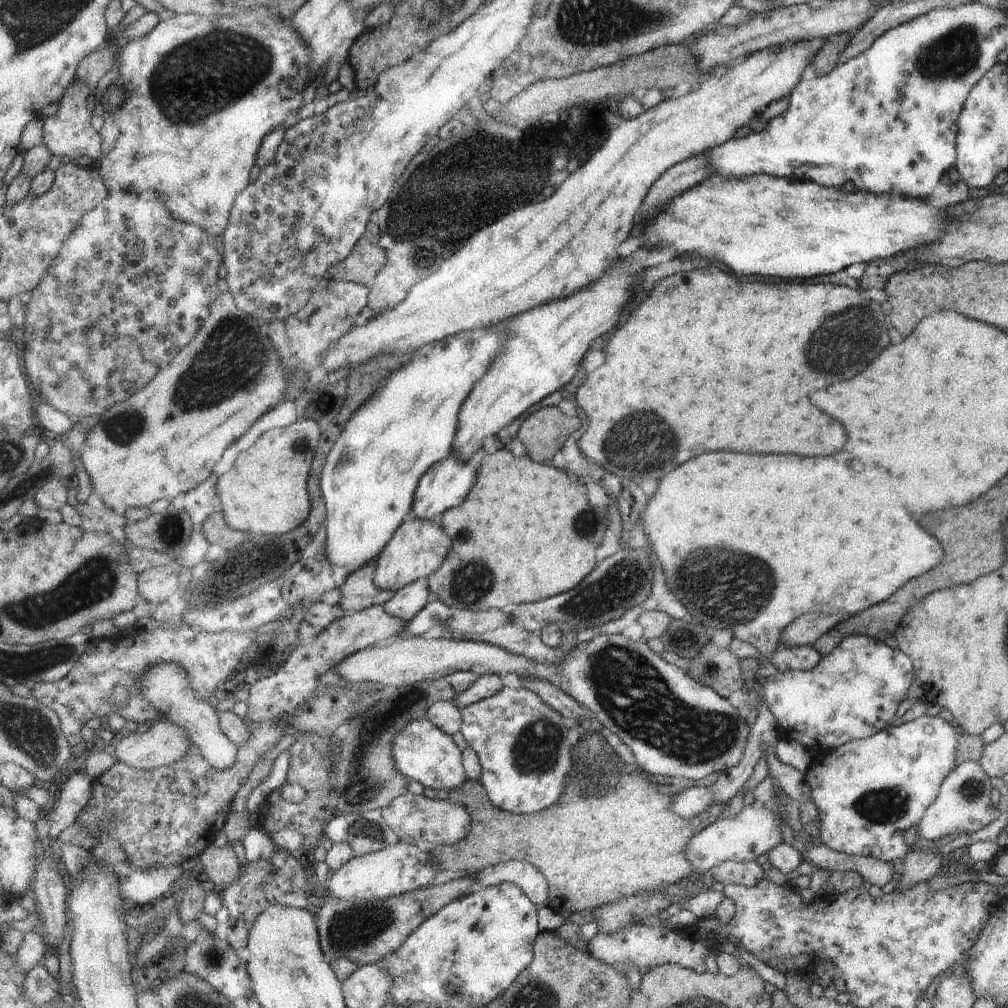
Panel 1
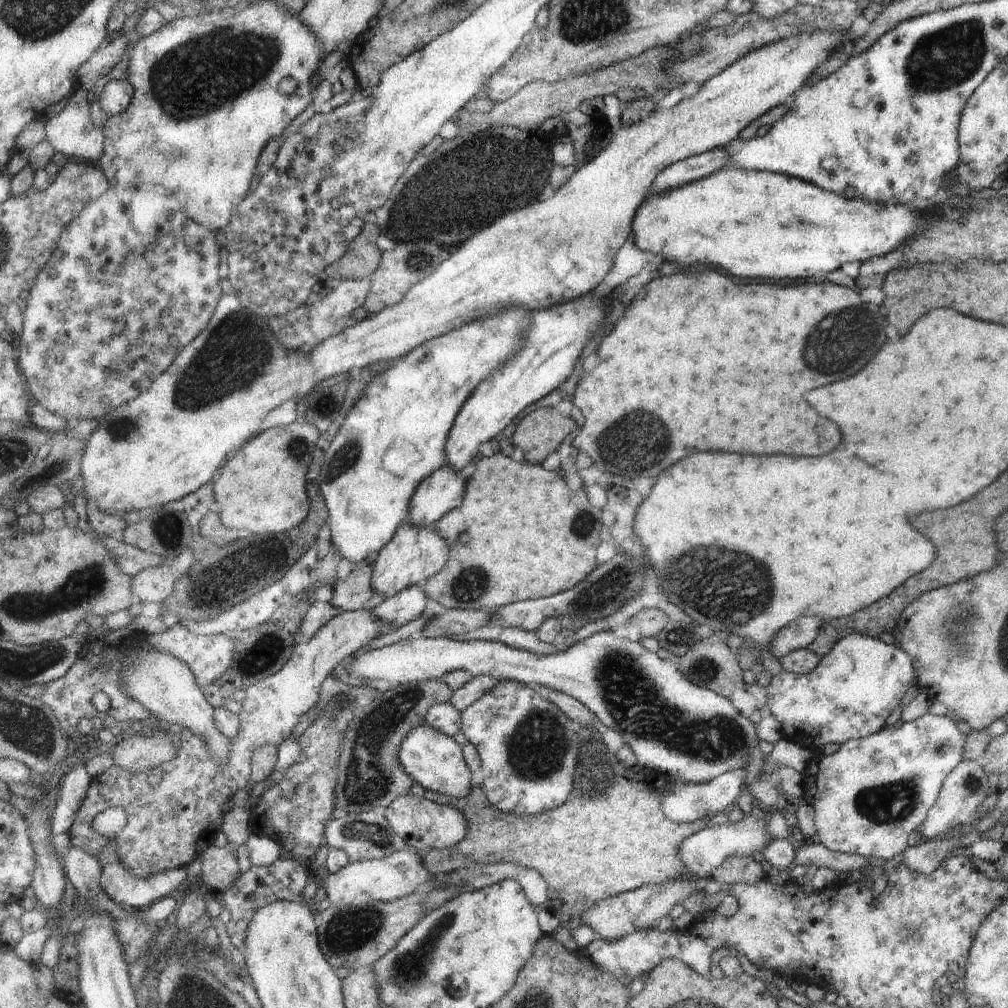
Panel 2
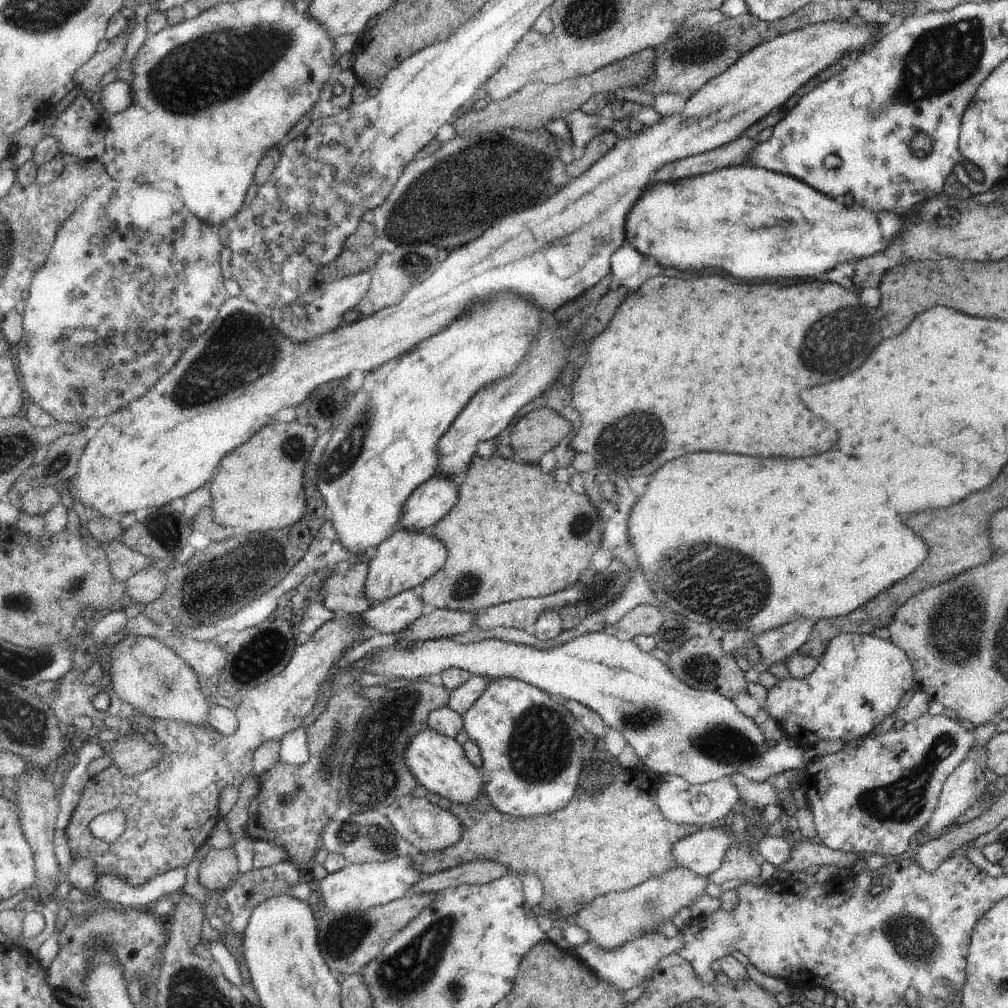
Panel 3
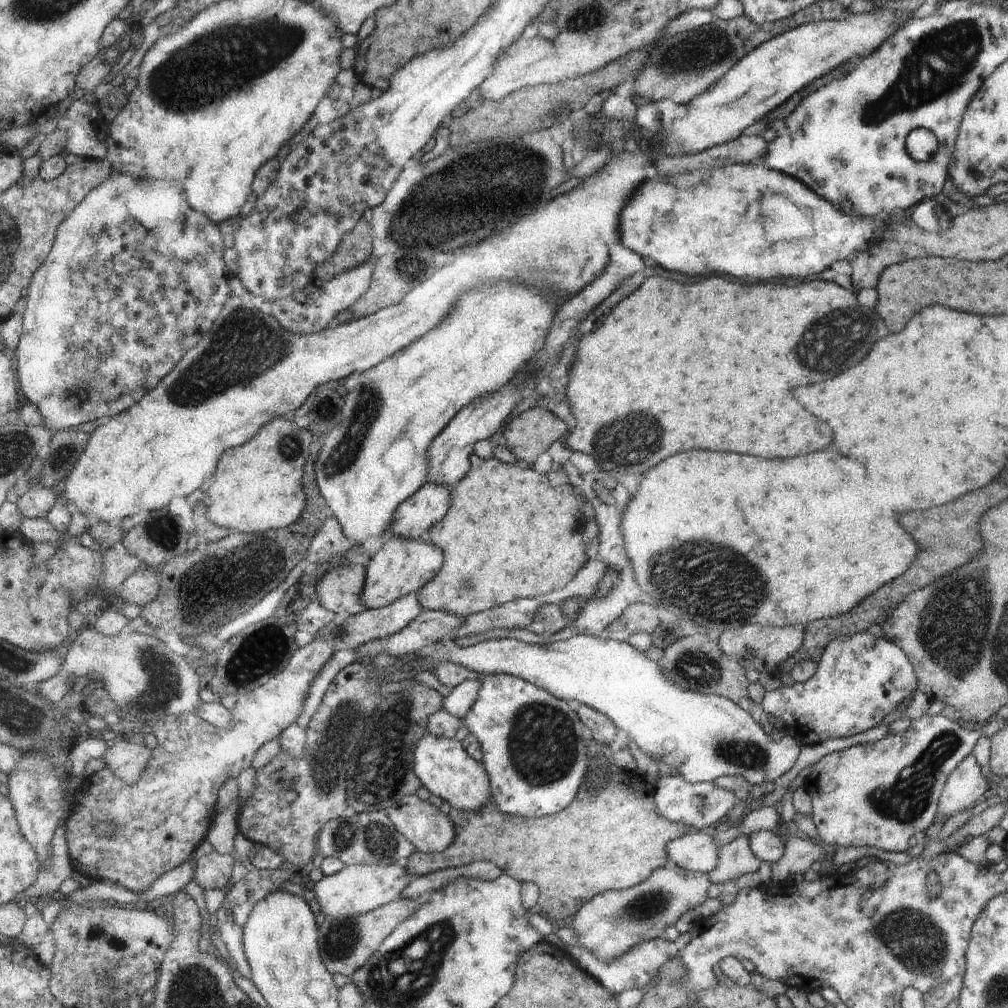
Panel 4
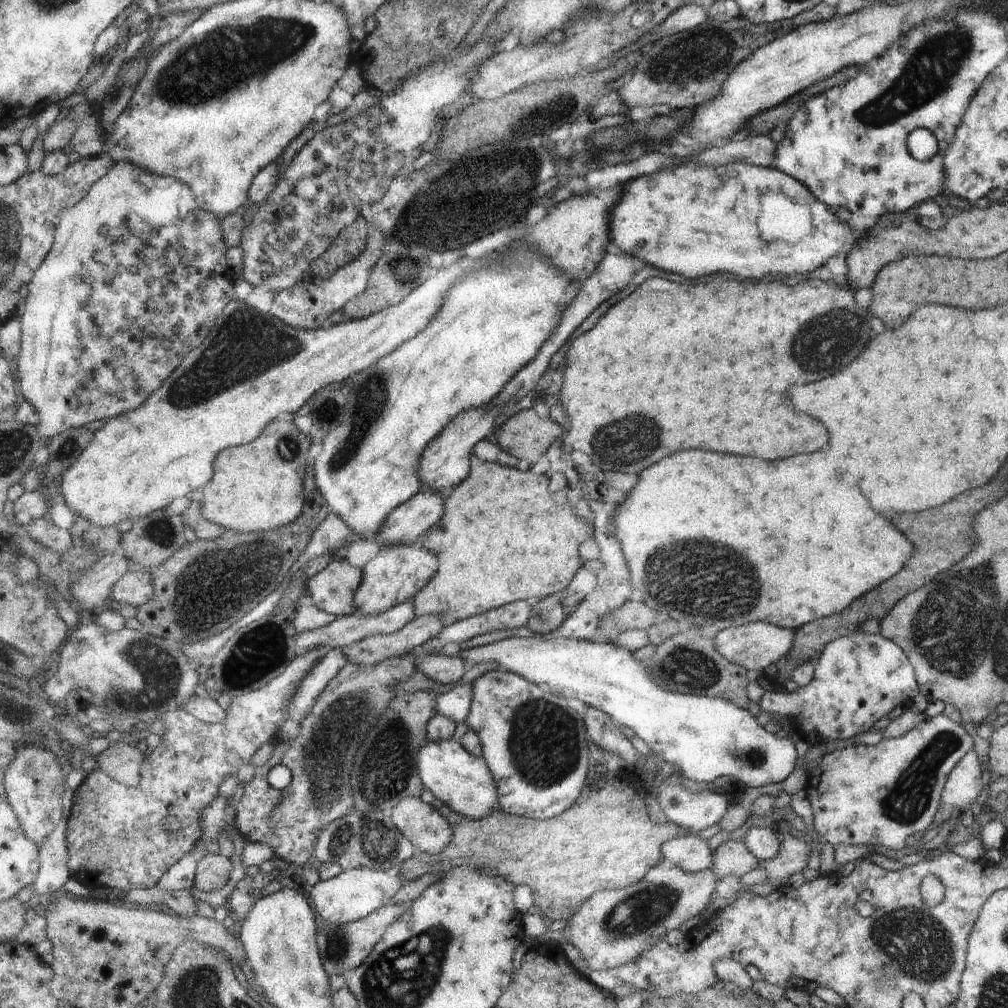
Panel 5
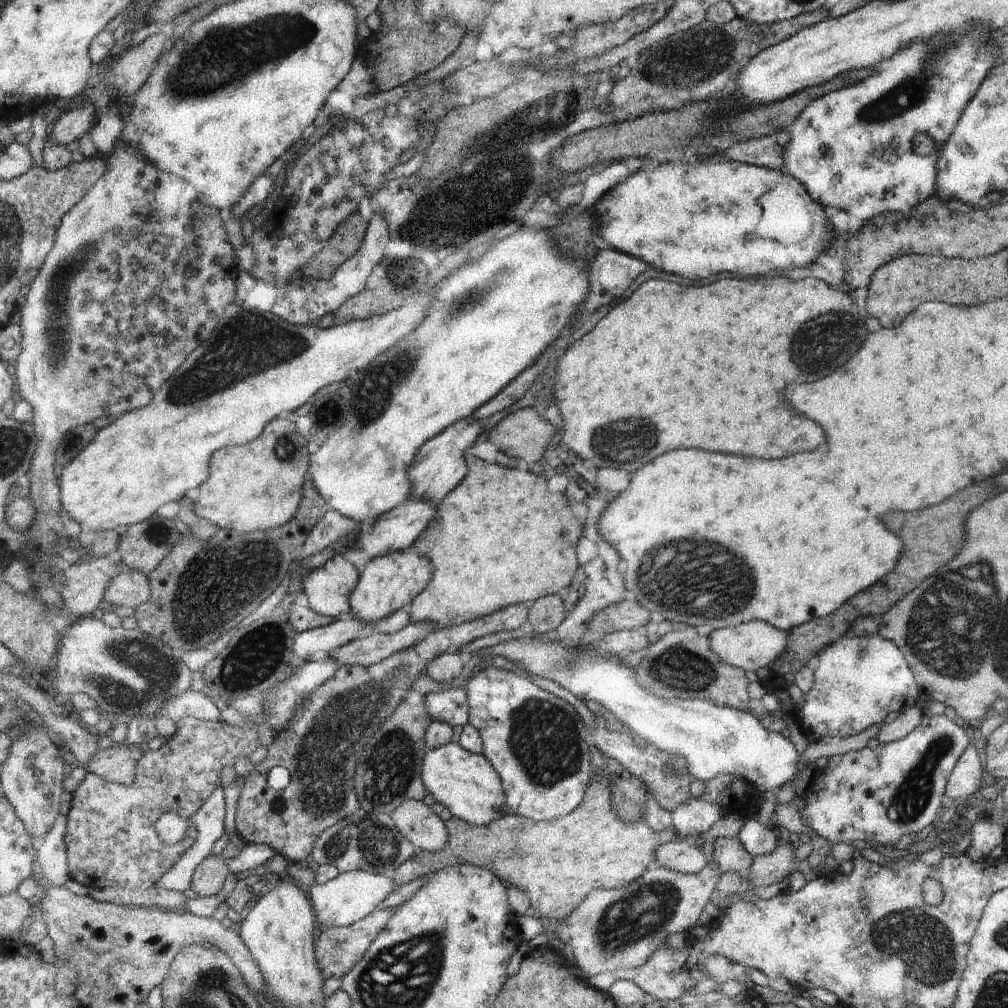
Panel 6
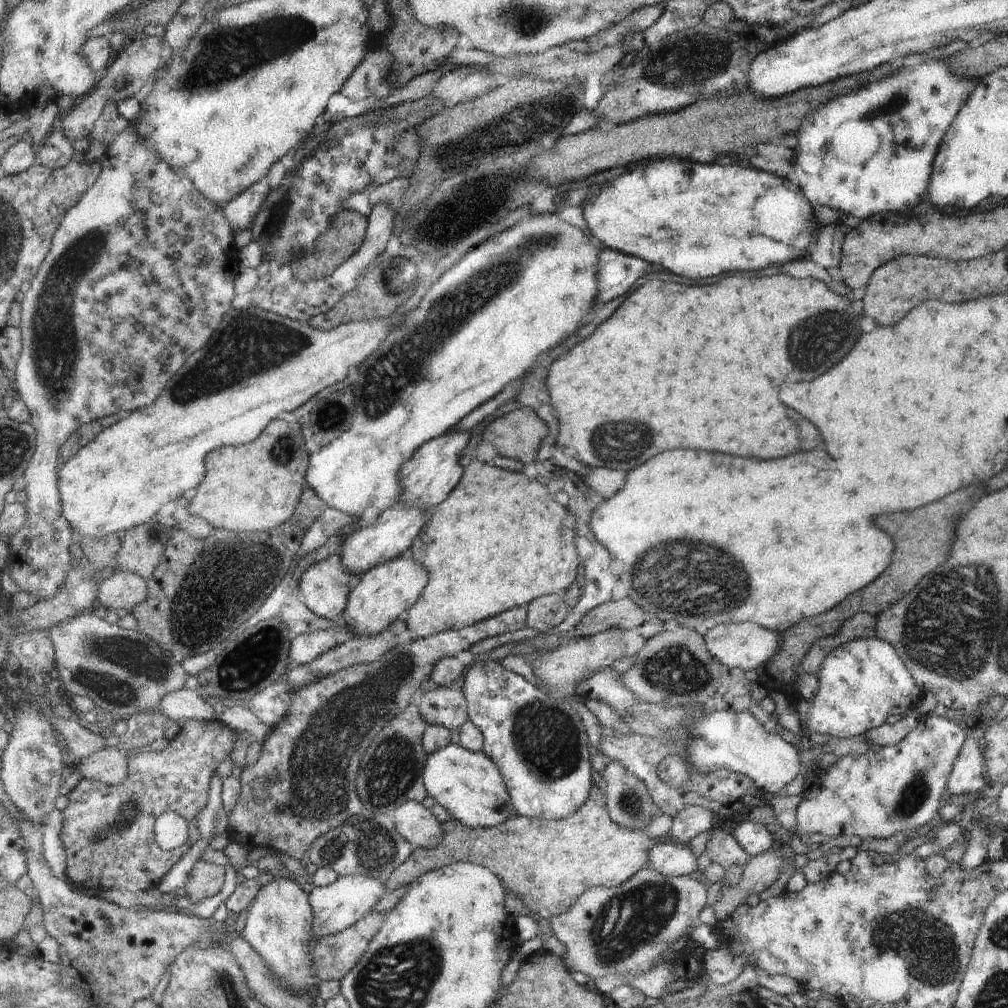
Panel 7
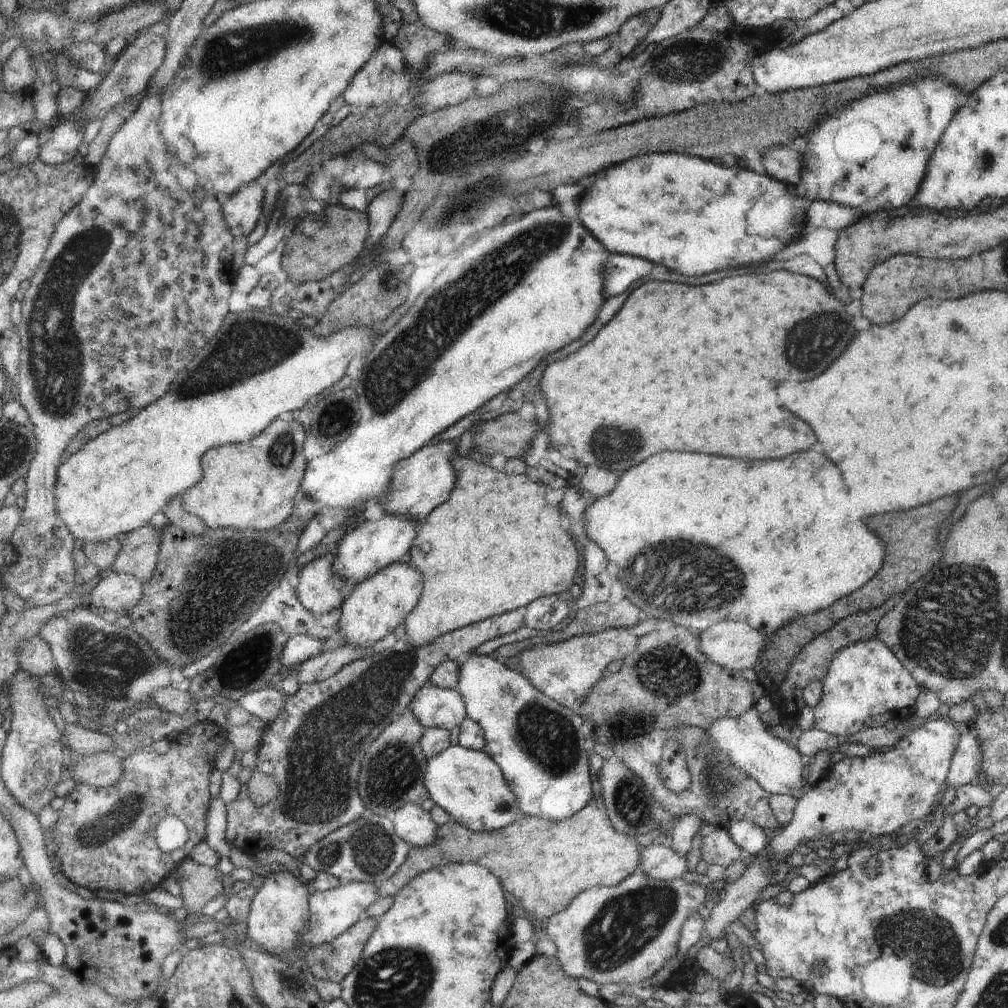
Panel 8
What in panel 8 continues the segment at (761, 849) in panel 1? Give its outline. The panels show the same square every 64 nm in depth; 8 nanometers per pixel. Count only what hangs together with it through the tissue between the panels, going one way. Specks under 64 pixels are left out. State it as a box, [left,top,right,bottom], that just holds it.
[639,840,687,881]

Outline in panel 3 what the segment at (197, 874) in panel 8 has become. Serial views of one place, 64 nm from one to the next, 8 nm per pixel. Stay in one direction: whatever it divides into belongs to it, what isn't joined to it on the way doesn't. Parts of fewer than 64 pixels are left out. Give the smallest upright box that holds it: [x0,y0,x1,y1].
[199,848,239,892]

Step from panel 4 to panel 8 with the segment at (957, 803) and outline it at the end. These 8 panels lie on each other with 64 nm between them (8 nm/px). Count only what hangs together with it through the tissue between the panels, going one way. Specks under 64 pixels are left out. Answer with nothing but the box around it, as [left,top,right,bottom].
[944,731,982,790]

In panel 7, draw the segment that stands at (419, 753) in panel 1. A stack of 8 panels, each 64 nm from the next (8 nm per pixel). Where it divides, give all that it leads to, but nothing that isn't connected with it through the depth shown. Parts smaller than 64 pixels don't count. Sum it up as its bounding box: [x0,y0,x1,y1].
[424,744,519,828]

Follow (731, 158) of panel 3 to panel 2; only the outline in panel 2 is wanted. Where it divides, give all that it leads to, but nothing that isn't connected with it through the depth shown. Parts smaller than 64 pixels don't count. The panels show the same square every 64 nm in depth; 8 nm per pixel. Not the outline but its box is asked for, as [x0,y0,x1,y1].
[651,147,728,196]

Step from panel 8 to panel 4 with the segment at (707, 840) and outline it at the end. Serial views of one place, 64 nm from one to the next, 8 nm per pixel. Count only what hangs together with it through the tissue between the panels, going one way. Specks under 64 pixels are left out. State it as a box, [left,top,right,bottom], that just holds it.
[710,835,760,885]

